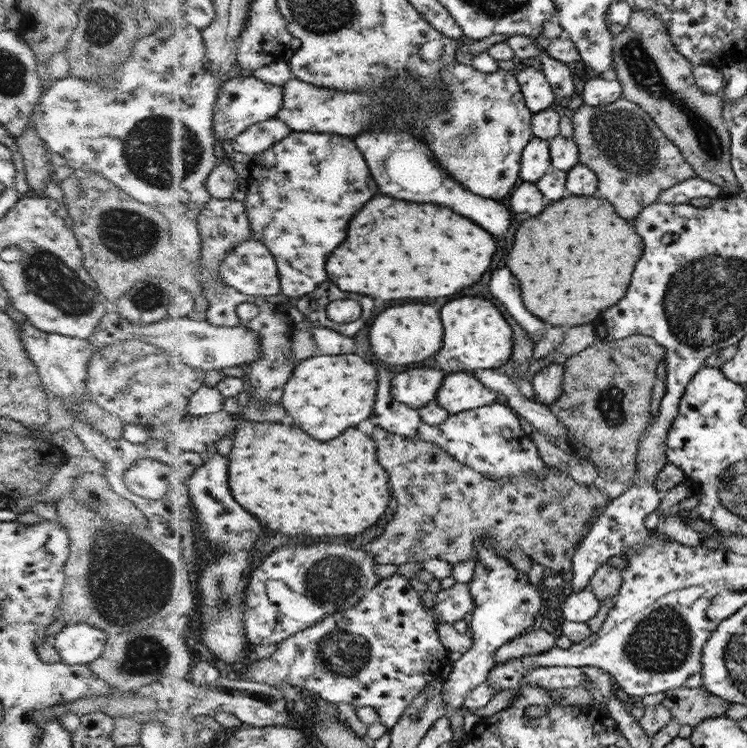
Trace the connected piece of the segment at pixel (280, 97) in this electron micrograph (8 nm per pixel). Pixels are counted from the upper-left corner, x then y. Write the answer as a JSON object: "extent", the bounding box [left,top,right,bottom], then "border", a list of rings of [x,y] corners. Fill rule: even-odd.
{"extent":[215,77,285,142],"border":[[[234,77],[223,83],[215,112],[215,135],[218,142],[233,141],[240,134],[259,122],[266,122],[279,116],[285,105],[285,88],[251,77]]]}

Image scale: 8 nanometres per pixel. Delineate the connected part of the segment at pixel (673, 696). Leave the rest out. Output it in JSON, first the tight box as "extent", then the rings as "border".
{"extent":[661,686,731,728],"border":[[[685,686],[667,691],[661,704],[670,710],[680,725],[693,728],[707,718],[724,717],[731,705],[703,687],[690,689]]]}

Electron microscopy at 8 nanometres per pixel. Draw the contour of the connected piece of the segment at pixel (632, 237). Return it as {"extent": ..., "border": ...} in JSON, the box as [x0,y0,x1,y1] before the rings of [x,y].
{"extent":[506,196,642,328],"border":[[[570,196],[552,202],[518,228],[506,268],[520,278],[524,302],[534,316],[568,328],[593,323],[600,312],[622,300],[642,248],[634,226],[620,218],[608,200]]]}

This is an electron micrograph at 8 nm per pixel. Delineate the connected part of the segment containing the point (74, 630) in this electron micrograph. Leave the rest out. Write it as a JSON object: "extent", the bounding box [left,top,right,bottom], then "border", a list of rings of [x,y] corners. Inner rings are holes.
{"extent":[51,622,108,667],"border":[[[80,622],[63,627],[51,641],[62,663],[79,667],[91,664],[100,657],[108,637],[100,628]]]}

